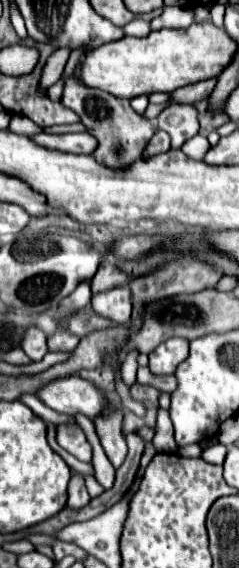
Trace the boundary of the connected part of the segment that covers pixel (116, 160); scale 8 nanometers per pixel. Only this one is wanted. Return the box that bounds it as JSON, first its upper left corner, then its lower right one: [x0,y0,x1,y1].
[62,75,154,169]

